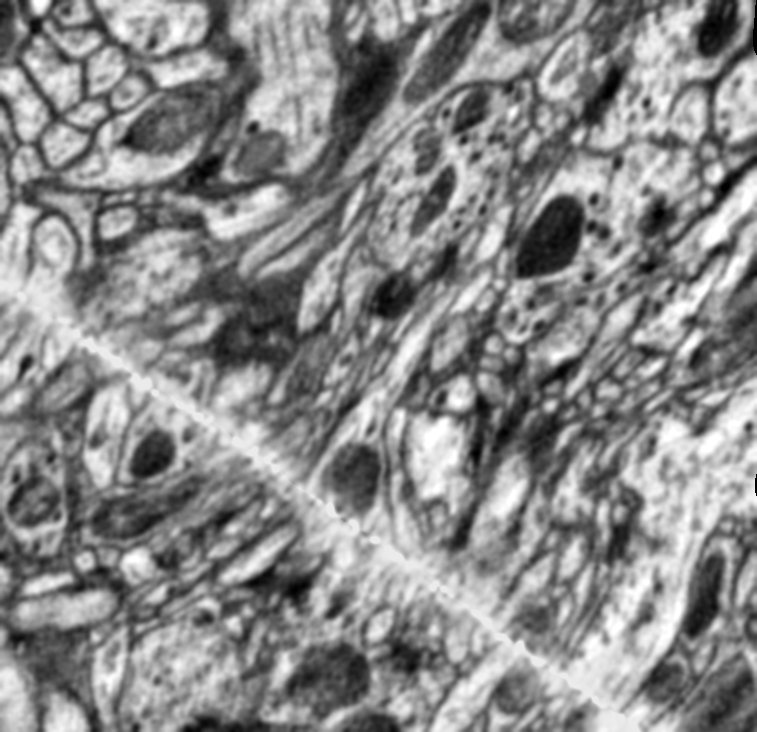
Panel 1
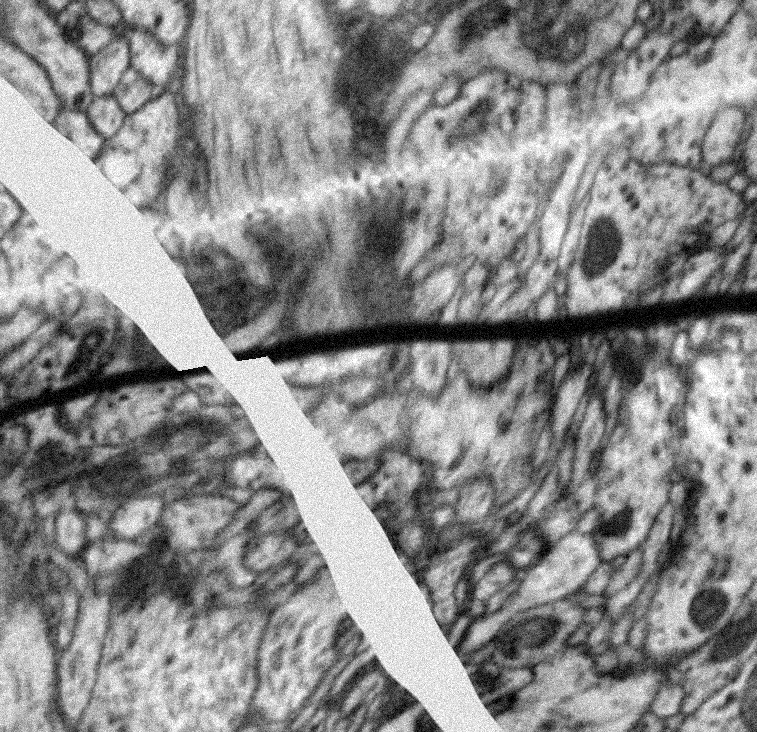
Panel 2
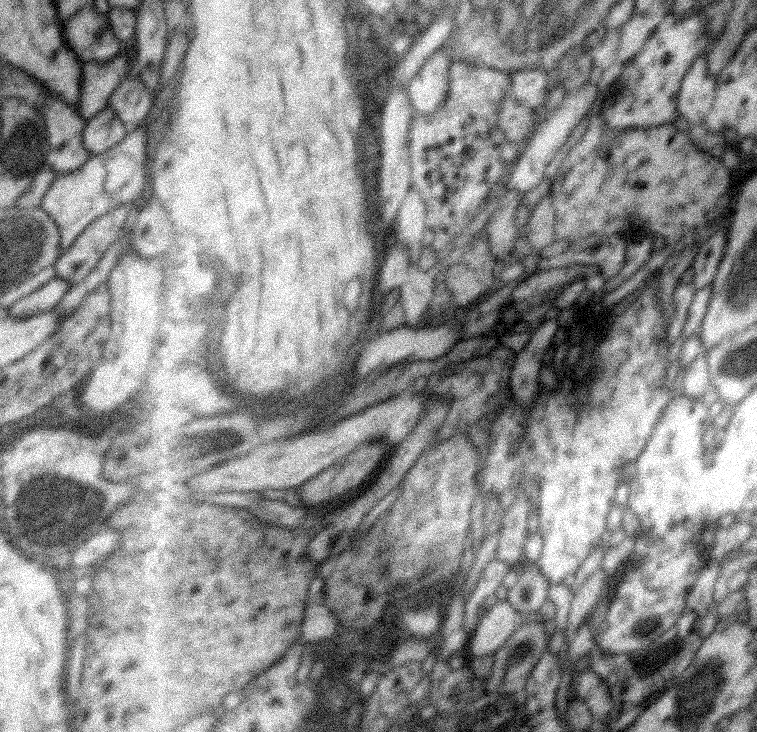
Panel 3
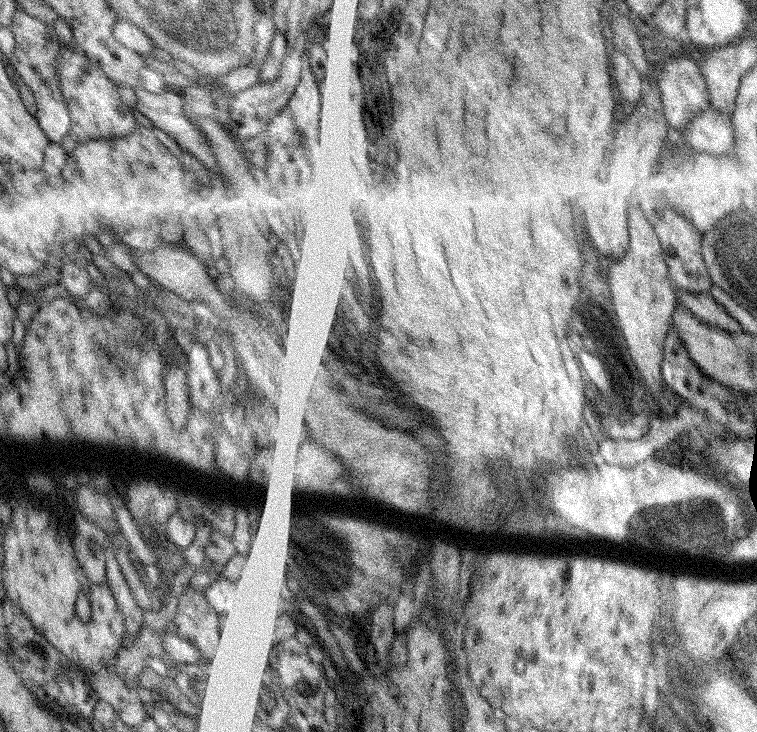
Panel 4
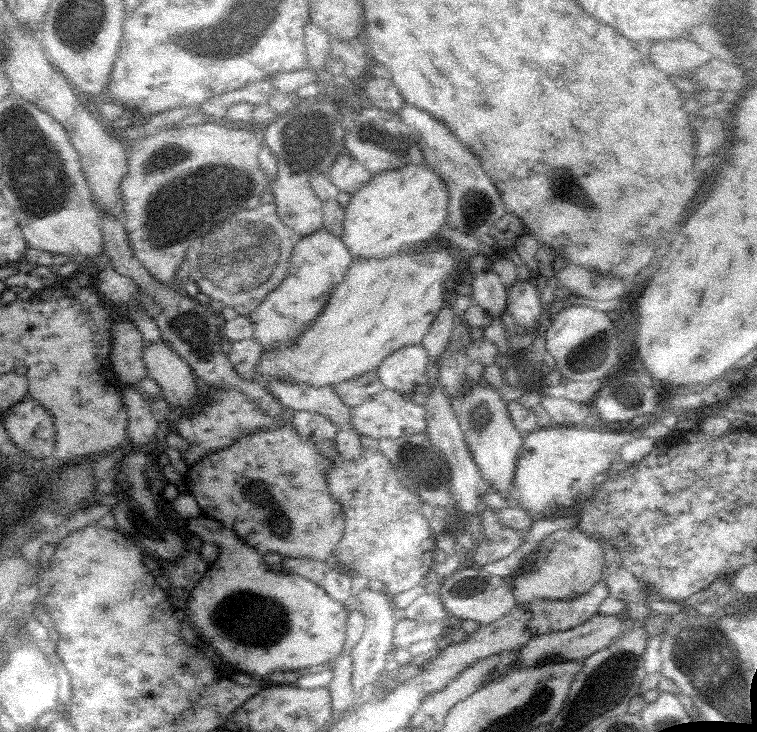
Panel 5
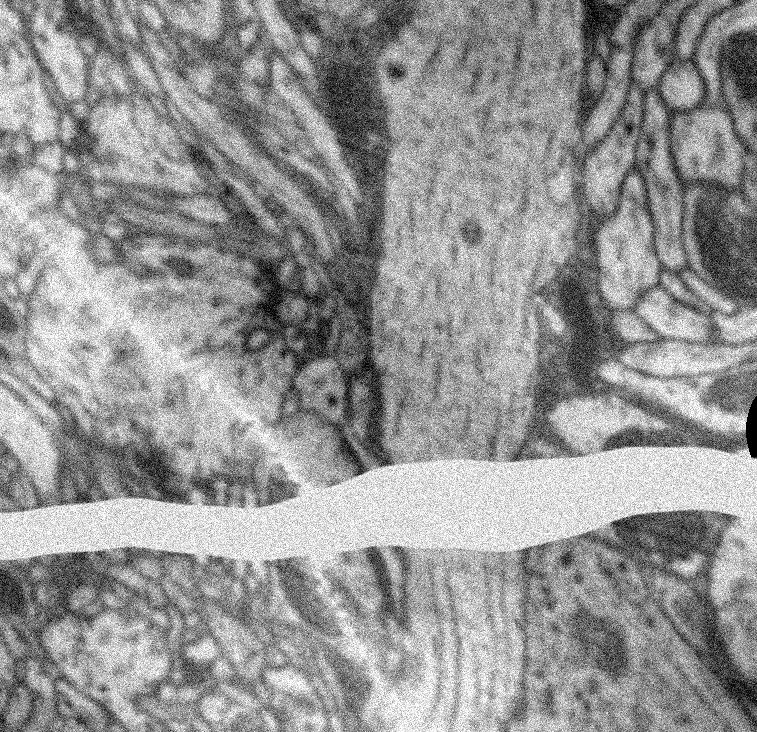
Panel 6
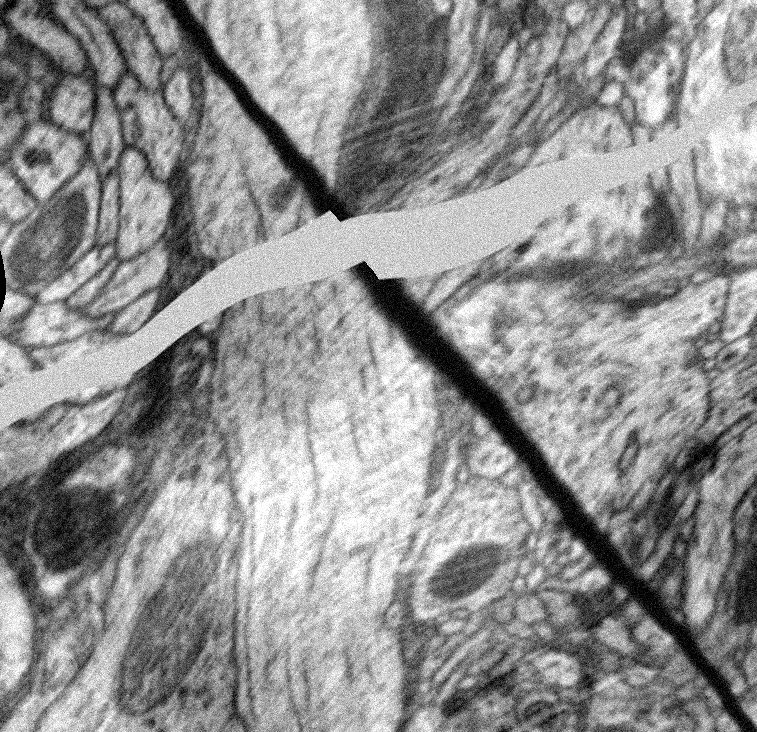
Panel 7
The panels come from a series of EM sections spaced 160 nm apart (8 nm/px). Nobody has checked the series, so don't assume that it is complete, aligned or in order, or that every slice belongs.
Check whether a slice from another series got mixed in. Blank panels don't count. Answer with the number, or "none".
5

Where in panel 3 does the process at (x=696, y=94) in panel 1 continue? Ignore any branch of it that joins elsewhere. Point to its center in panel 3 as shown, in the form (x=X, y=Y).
(x=700, y=88)

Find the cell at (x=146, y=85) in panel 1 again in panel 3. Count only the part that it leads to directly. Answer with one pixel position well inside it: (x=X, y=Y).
(x=132, y=101)

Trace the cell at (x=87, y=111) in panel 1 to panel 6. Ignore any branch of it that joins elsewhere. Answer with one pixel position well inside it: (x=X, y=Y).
(x=679, y=86)

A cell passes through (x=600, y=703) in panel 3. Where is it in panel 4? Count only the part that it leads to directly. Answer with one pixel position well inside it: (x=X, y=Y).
(x=130, y=662)

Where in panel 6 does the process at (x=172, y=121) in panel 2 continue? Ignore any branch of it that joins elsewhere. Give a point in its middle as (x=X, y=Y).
(x=709, y=143)

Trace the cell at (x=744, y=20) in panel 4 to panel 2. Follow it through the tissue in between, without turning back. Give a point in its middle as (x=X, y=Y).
(x=81, y=28)

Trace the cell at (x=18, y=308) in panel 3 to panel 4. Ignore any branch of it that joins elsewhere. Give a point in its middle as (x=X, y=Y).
(x=705, y=308)

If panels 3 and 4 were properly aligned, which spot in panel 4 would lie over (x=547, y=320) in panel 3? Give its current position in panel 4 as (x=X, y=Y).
(x=167, y=356)

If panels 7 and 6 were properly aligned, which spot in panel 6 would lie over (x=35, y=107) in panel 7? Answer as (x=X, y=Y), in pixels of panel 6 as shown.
(x=730, y=77)

